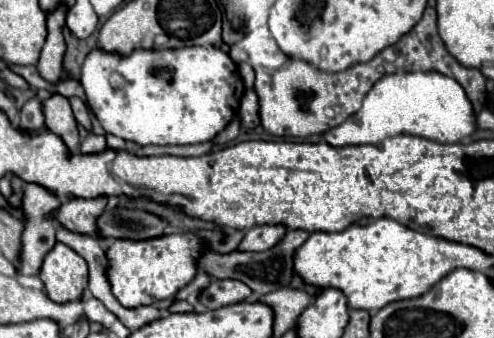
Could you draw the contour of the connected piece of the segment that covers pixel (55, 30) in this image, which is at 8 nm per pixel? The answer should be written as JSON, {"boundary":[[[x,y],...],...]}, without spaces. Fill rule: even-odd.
{"boundary":[[[58,7],[56,11],[48,13],[48,39],[44,43],[42,55],[36,65],[40,75],[50,83],[56,83],[62,75],[62,57],[66,51],[62,37],[64,19],[66,19],[66,7]]]}

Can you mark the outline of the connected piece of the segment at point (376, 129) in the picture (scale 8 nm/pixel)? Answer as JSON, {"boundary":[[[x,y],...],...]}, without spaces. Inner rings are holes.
{"boundary":[[[394,73],[384,75],[364,95],[362,107],[340,129],[334,127],[324,133],[324,139],[334,145],[380,145],[386,137],[394,135],[418,135],[436,143],[458,143],[476,131],[476,115],[464,87],[442,73]]]}

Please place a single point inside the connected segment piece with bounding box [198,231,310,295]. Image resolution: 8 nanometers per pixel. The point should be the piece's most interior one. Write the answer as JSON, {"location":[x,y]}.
{"location":[265,272]}

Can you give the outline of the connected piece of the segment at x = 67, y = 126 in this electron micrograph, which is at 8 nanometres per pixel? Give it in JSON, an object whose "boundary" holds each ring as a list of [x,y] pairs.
{"boundary":[[[52,95],[44,101],[44,115],[46,115],[46,127],[60,135],[70,151],[78,149],[78,129],[76,119],[72,115],[72,107],[66,97]]]}

